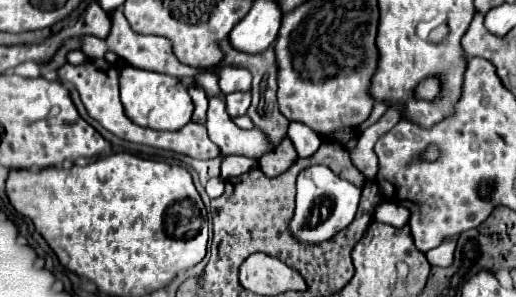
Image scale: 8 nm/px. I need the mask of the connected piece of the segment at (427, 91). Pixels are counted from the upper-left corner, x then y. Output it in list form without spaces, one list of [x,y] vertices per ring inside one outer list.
[[[427,78],[417,86],[417,98],[425,98],[431,100],[439,94],[439,82],[435,78]]]

